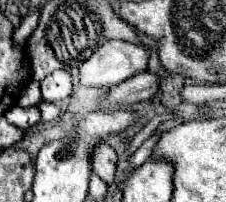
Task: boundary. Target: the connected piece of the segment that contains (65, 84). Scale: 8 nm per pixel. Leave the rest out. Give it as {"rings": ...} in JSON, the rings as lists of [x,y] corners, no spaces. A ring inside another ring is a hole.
{"rings":[[[56,70],[40,82],[40,88],[42,88],[42,98],[46,102],[54,98],[66,98],[68,92],[72,92],[72,78],[64,70]]]}

